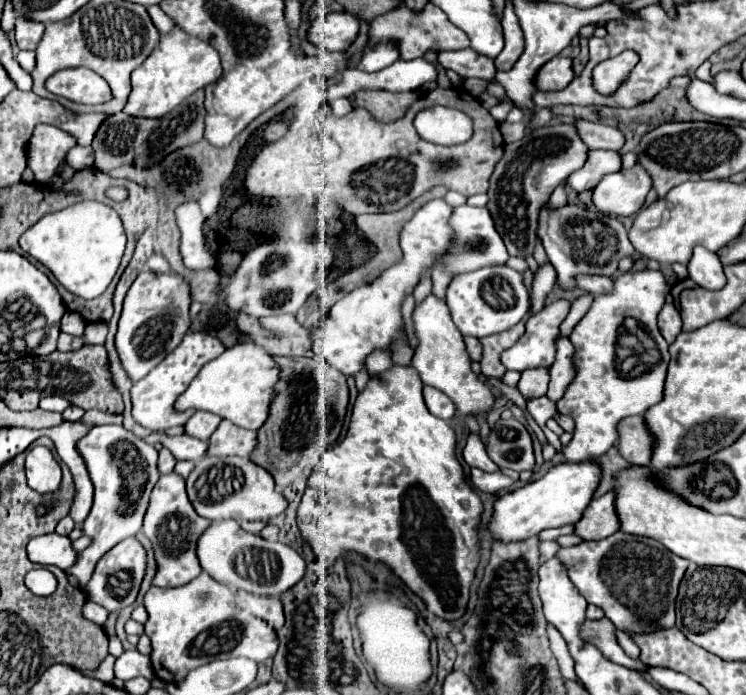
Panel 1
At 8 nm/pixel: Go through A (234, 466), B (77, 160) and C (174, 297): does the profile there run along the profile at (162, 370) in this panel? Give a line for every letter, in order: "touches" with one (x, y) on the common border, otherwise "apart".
A: apart
B: apart
C: touches (163, 358)

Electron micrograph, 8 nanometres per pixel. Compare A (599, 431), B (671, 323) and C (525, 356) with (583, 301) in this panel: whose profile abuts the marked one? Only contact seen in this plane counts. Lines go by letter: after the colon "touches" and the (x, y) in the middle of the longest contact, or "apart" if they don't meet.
A: touches (582, 317)
B: apart
C: touches (563, 320)

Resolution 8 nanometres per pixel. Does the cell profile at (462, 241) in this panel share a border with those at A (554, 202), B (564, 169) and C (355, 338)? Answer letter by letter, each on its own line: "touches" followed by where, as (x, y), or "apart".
A: apart
B: touches (497, 231)
C: touches (448, 243)

